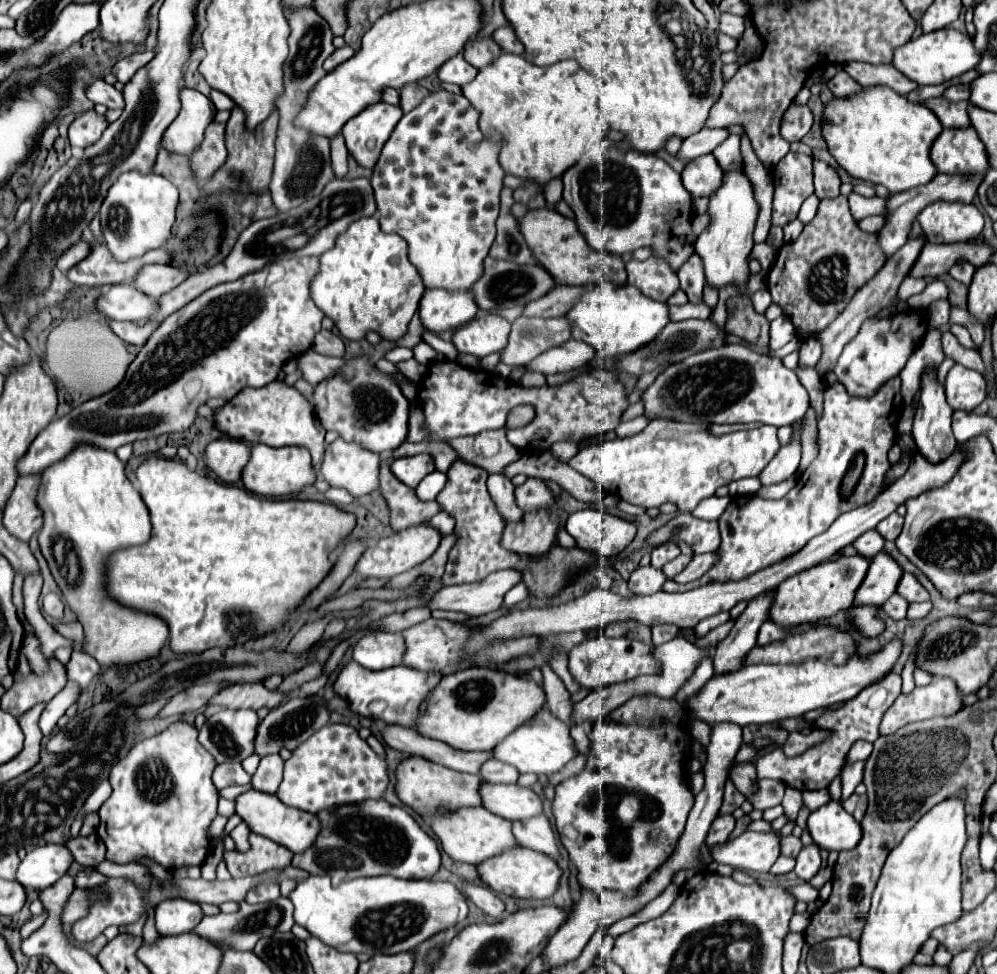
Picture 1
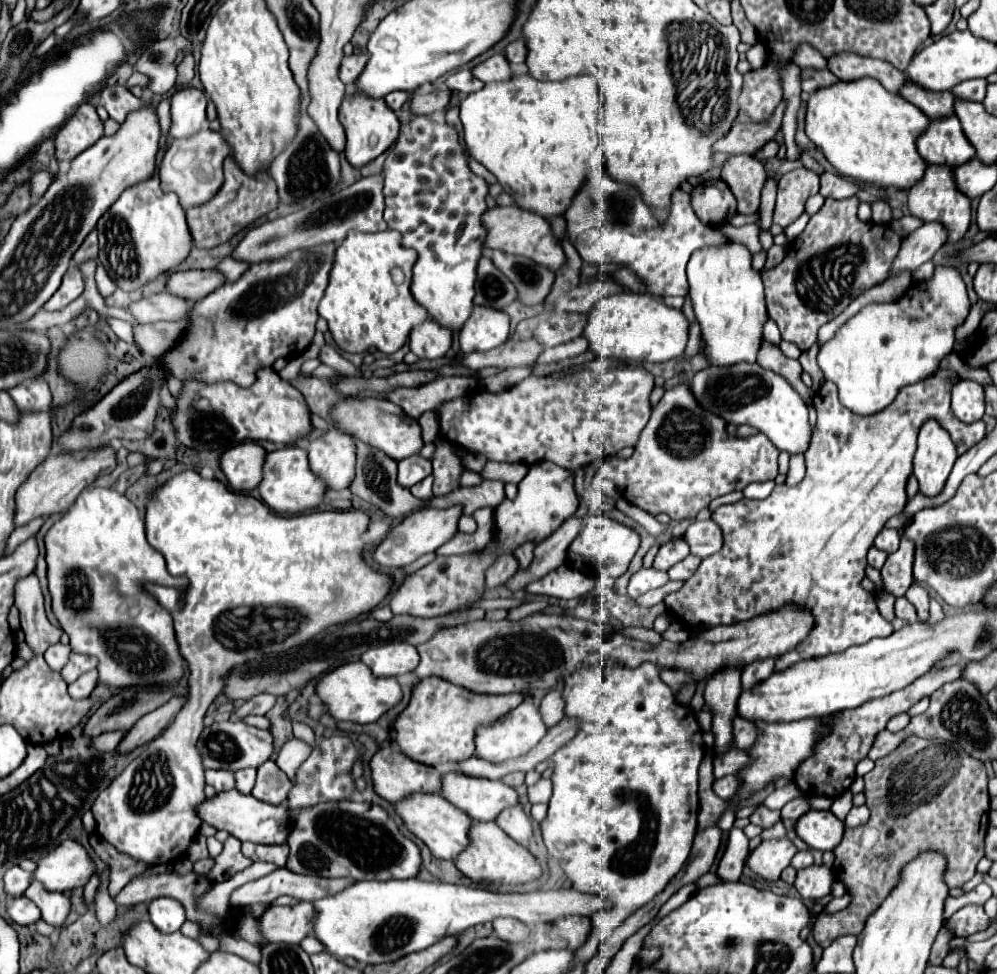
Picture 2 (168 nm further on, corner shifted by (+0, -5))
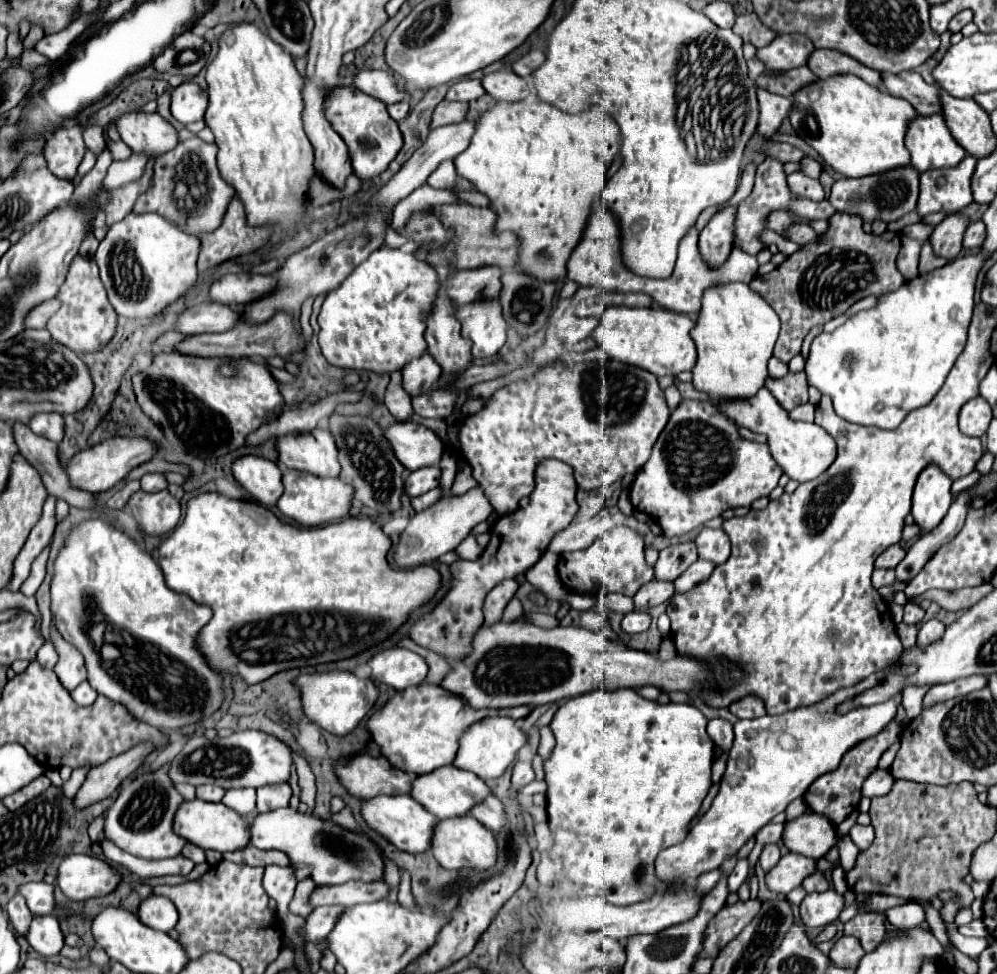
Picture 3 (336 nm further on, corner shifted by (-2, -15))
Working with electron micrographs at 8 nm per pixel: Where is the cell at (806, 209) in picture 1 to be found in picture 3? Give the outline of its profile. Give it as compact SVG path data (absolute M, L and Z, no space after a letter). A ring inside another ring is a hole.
M765 159L759 167L757 167L757 175L755 175L755 187L751 191L751 195L739 203L737 207L737 221L735 221L735 243L747 251L749 255L757 255L763 249L763 243L757 239L757 235L763 231L763 221L765 215L769 211L785 210L797 213L803 219L829 219L835 209L831 207L829 201L821 201L821 203L813 203L809 199L795 197L791 195L789 187L785 185L785 173L783 173L783 163L781 161L773 161L773 159Z

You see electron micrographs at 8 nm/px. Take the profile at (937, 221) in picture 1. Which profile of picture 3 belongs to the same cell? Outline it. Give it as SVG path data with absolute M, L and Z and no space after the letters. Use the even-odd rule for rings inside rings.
M967 155L953 169L929 169L921 173L921 193L917 201L917 213L921 217L937 211L953 215L961 213L969 203L973 203L969 183L975 163L977 159Z

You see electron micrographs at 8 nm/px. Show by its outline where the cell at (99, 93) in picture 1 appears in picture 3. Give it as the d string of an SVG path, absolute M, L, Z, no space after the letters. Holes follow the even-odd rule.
M129 111L115 125L133 151L145 151L149 157L163 155L177 145L177 131L159 113Z

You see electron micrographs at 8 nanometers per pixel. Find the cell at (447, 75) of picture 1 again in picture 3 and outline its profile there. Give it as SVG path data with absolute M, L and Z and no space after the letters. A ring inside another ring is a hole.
M461 79L451 85L447 91L447 101L473 101L485 95L485 89L481 87L479 79Z

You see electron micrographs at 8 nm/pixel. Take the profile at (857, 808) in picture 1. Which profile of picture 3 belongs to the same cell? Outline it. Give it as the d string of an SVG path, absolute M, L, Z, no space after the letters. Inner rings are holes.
M853 825L851 827L851 831L849 831L849 835L851 835L851 839L855 841L855 845L859 847L859 849L867 849L871 843L873 843L873 839L875 839L875 833L873 833L873 827L871 825Z

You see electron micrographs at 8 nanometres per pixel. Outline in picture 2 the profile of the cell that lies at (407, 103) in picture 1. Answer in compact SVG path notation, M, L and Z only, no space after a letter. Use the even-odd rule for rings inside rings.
M443 87L443 91L431 91L427 95L415 95L411 101L411 109L417 115L431 115L435 111L445 111L451 99L451 91Z

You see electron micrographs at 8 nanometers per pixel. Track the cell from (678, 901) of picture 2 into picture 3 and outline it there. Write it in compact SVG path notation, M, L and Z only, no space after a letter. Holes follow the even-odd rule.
M707 871L705 875L697 877L697 883L695 883L697 891L701 891L701 893L709 893L709 891L717 885L719 877L721 877L721 871Z

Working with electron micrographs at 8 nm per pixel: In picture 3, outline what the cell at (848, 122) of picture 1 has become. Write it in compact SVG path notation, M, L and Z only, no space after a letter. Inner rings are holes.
M837 75L815 81L795 93L789 121L797 135L811 145L823 161L843 177L867 177L911 163L905 147L905 131L917 111L909 101L893 97L853 75Z

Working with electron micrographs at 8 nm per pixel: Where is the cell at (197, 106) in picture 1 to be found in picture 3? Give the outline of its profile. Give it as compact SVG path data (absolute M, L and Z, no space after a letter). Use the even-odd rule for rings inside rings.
M181 83L171 93L171 115L183 125L201 121L205 117L207 105L207 93L195 83Z

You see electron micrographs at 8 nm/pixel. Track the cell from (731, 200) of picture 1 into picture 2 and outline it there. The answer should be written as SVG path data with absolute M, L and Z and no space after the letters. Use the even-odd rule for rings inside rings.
M731 241L719 247L707 247L693 253L687 265L689 299L693 303L695 321L701 325L703 355L709 365L731 367L737 363L753 363L761 343L763 325L769 321L765 293L759 271L751 267L747 247Z

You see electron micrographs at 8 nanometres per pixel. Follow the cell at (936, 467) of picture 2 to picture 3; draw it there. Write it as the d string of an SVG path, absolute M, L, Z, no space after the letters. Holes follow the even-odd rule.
M937 465L925 467L917 477L911 513L923 533L931 531L947 515L953 501L951 485L953 481L949 479L949 475L945 477L945 471L941 471Z

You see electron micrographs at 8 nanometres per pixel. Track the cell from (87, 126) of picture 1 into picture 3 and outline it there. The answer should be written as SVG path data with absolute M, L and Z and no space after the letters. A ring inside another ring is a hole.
M79 123L57 129L45 143L45 159L49 171L61 179L71 179L85 155L87 147L83 141L83 127Z

